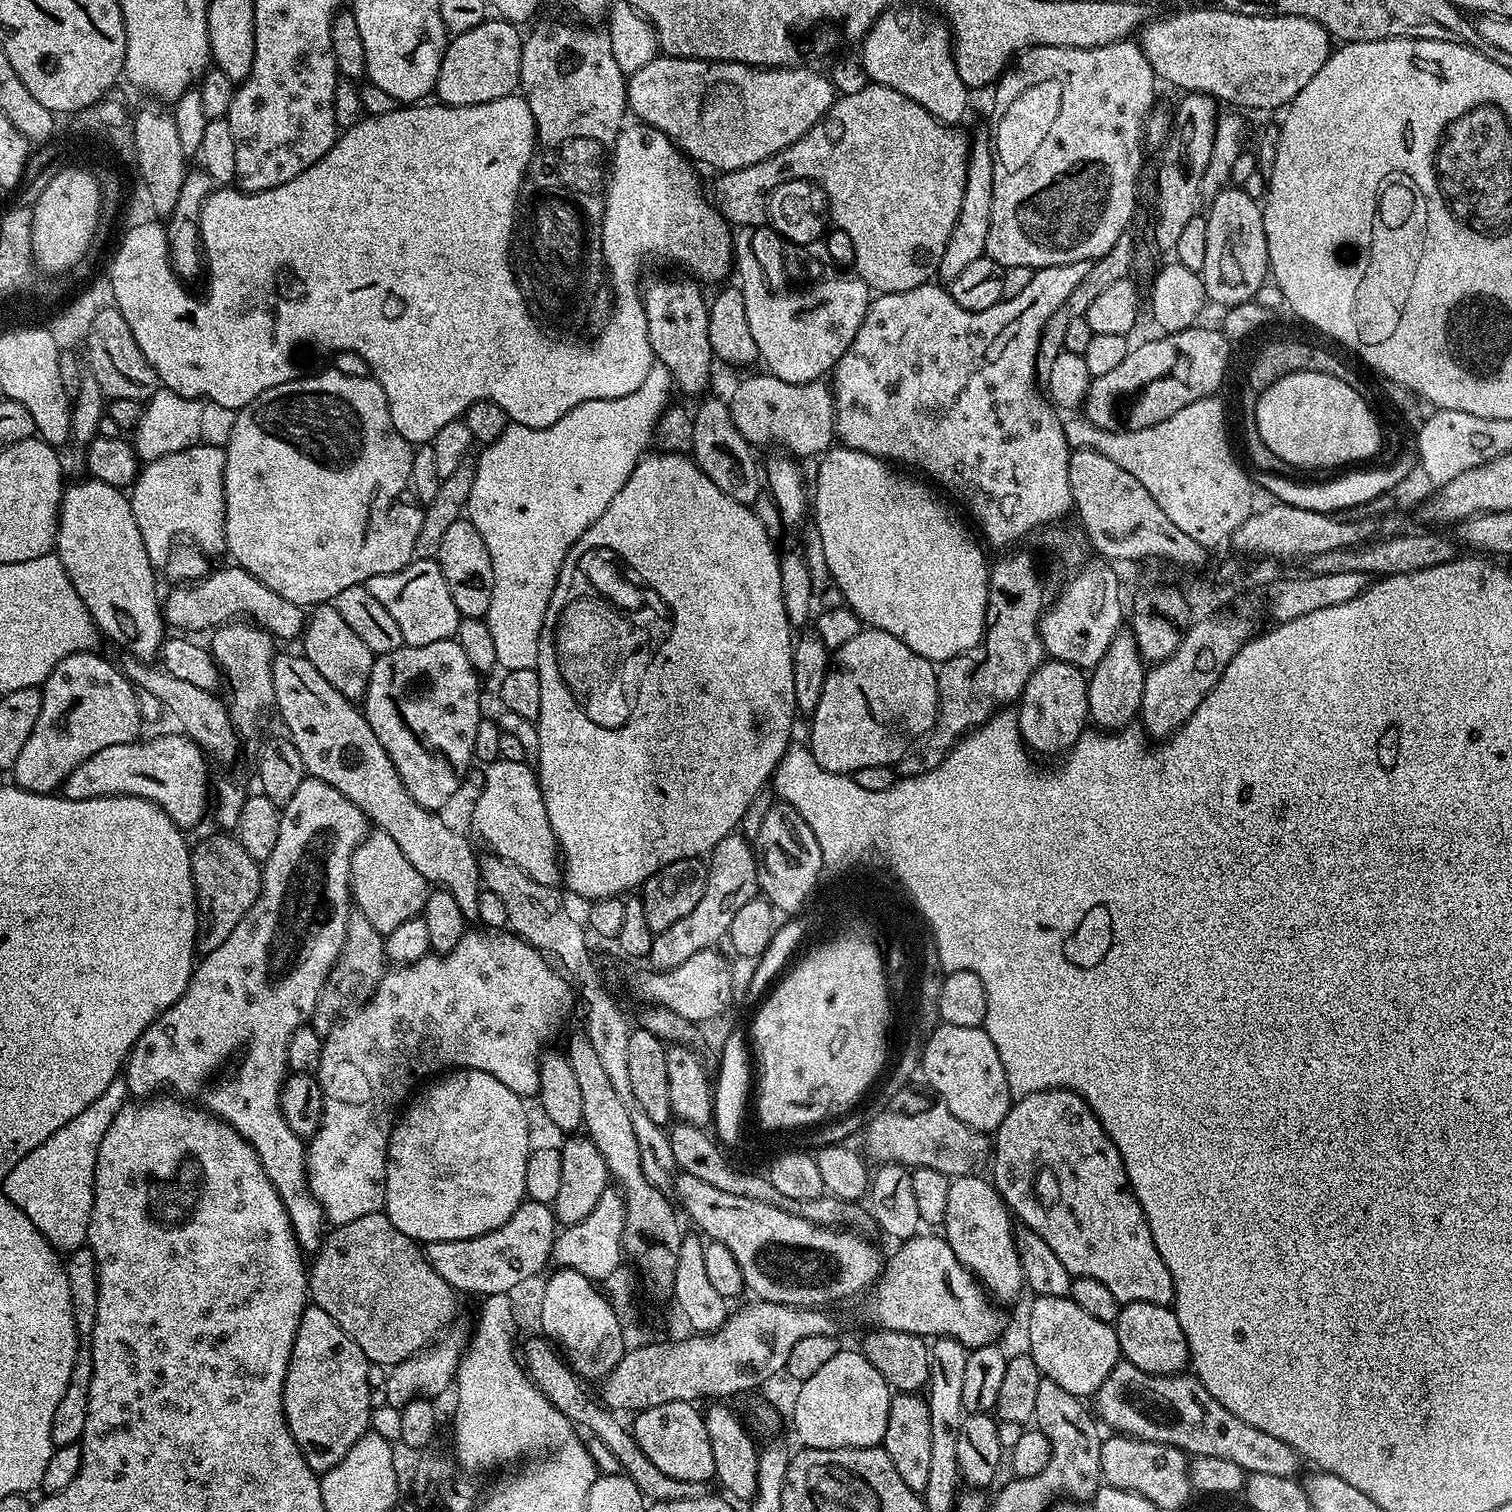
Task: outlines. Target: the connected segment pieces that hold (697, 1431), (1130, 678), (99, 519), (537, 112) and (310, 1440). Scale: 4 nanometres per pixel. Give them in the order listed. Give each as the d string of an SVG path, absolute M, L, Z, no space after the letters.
M666 1402L662 1406L654 1406L653 1408L647 1408L645 1412L635 1413L633 1424L630 1424L630 1431L635 1436L638 1446L642 1450L642 1454L646 1454L646 1458L650 1458L650 1462L654 1462L654 1466L658 1466L658 1470L662 1470L662 1474L670 1474L670 1478L678 1478L679 1480L685 1480L686 1482L698 1482L703 1484L711 1481L716 1475L714 1470L714 1453L710 1450L710 1434L706 1434L706 1422L702 1415L701 1409L696 1409L697 1405L692 1402Z
M1119 631L1106 650L1106 654L1102 654L1102 658L1090 672L1088 714L1091 723L1102 730L1129 727L1140 714L1145 675L1146 662L1140 657L1140 651L1131 631Z
M84 478L81 484L69 483L64 490L64 499L60 502L60 526L56 530L54 552L60 557L74 590L78 590L82 602L90 610L97 629L107 639L109 636L114 643L121 644L127 655L145 662L155 661L166 639L166 621L161 593L156 593L158 572L147 557L129 497L121 489L101 480Z
M544 24L523 37L522 70L520 87L524 100L530 106L532 120L536 124L538 140L600 140L600 144L609 147L616 142L616 135L625 127L628 94L626 73L614 62L614 50L610 50L610 38L607 31L600 32L596 26L579 28L576 24Z
M305 1307L286 1370L284 1417L313 1472L329 1472L369 1431L372 1400L368 1397L368 1368L370 1361L326 1310Z

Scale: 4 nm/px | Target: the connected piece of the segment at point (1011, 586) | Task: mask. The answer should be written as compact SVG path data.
M1024 546L1004 555L1008 554L1009 556L1002 557L997 564L993 563L988 573L988 609L984 615L984 637L968 652L958 654L939 665L936 681L940 691L940 712L936 715L931 730L920 737L918 747L908 751L900 759L898 772L901 777L921 776L934 770L951 754L957 740L961 740L976 728L983 728L1005 706L1015 705L1024 693L1026 682L1030 682L1030 674L1034 674L1034 670L1038 670L1038 666L1046 659L1044 643L1040 637L1040 618L1057 595L1058 584L1047 580L1040 573L1035 554L1027 552Z

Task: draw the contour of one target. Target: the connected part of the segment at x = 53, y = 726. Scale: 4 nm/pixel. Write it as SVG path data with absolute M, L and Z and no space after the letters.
M95 651L72 652L44 680L40 697L42 698L42 714L38 714L38 722L34 722L34 730L30 738L26 738L26 746L22 746L22 754L18 754L18 762L10 769L15 787L24 788L27 792L55 793L63 785L64 780L86 758L98 754L98 750L106 750L106 746L131 744L141 735L140 698L131 680L108 660L96 656Z

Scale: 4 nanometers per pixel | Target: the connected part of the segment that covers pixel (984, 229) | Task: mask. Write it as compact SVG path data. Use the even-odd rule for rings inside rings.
M984 132L970 140L968 150L968 173L966 174L966 194L962 194L962 210L958 222L946 242L946 254L942 254L939 279L950 282L970 266L978 257L985 255L986 234L990 234L990 210L994 202L994 162L996 154L993 141Z

